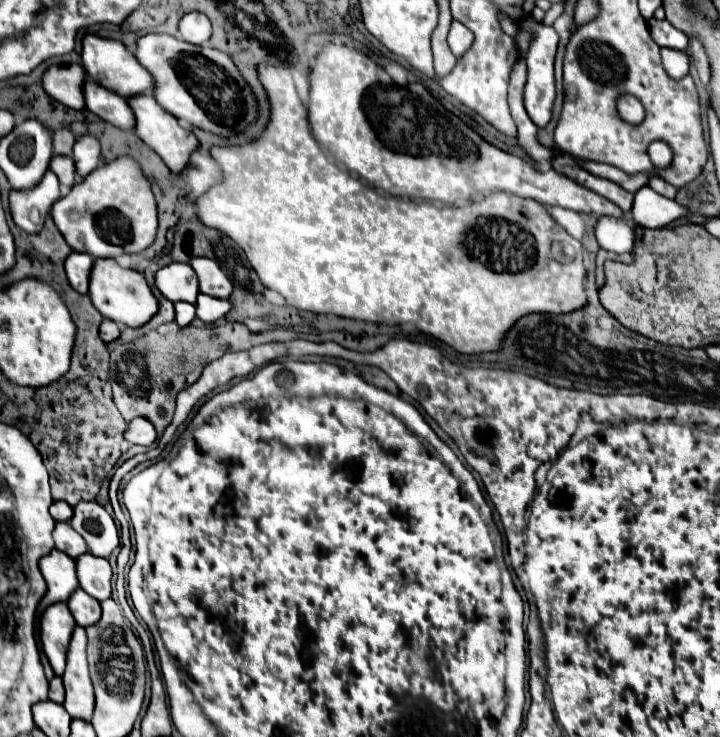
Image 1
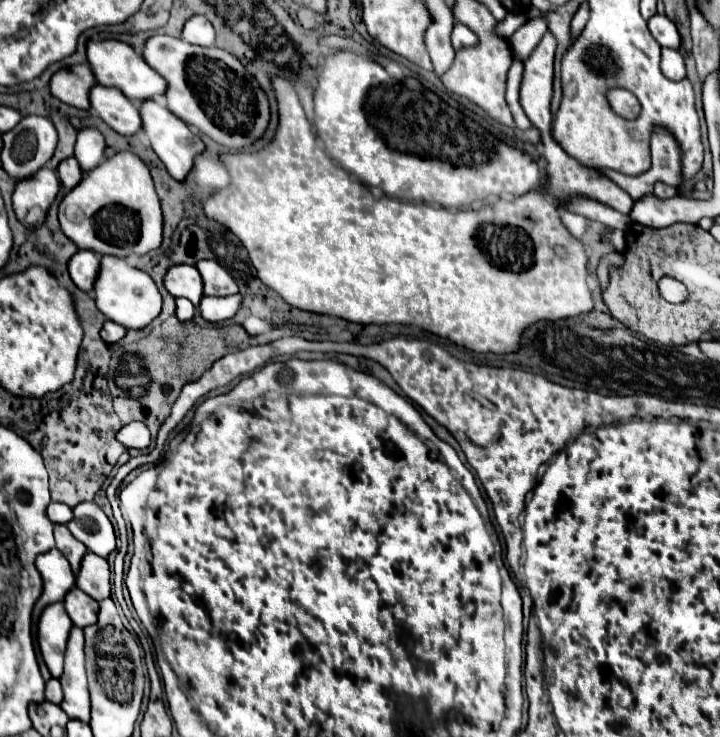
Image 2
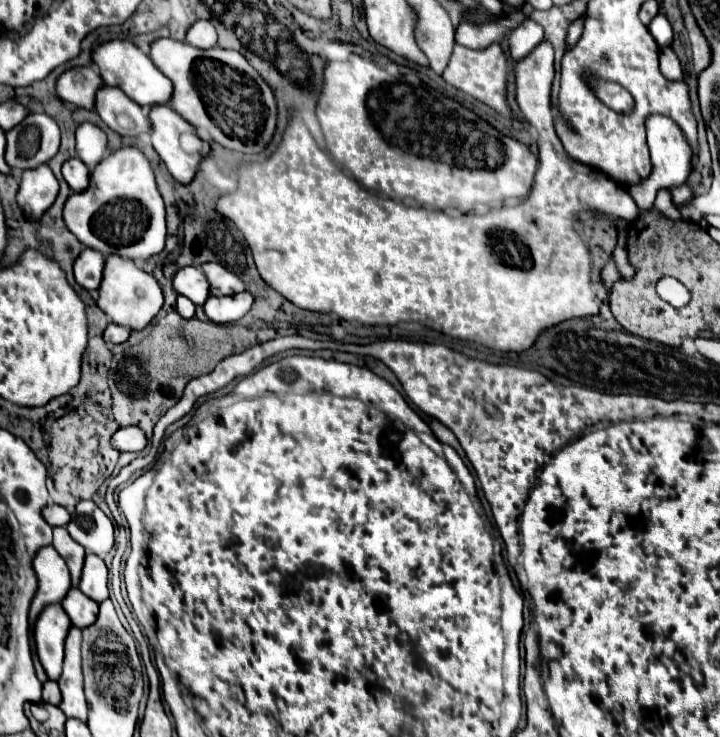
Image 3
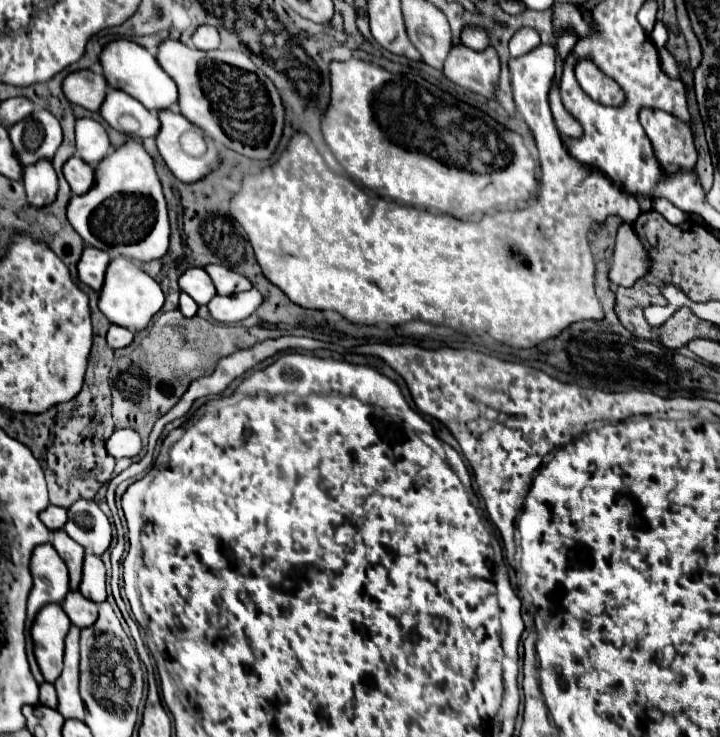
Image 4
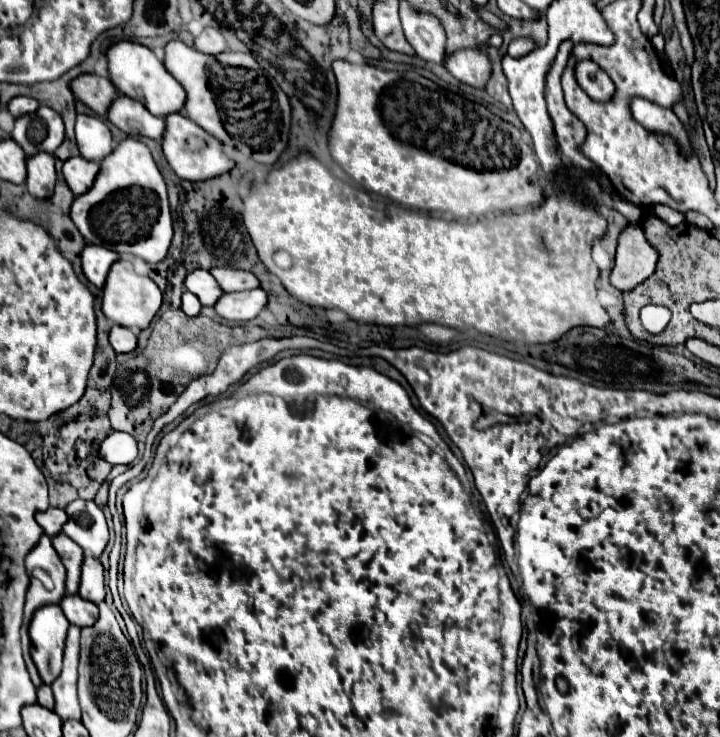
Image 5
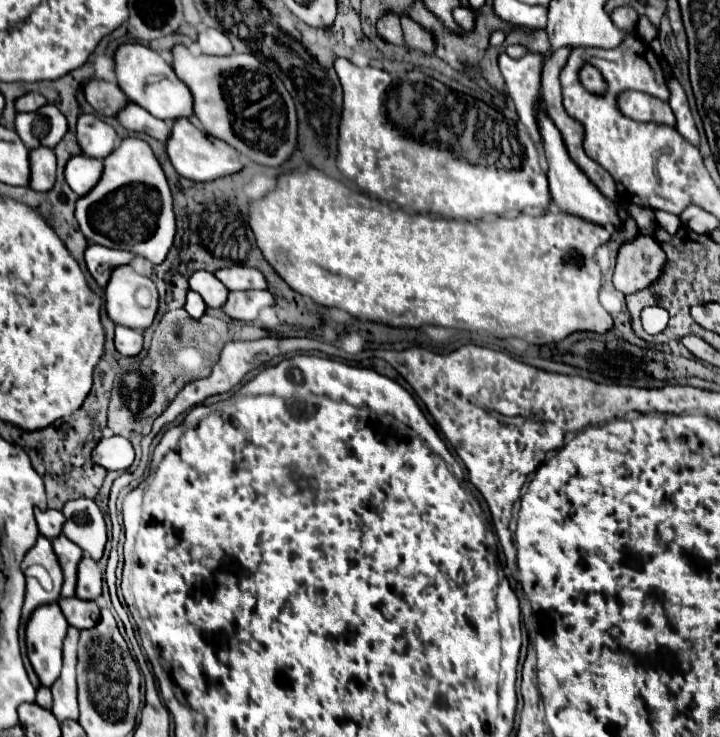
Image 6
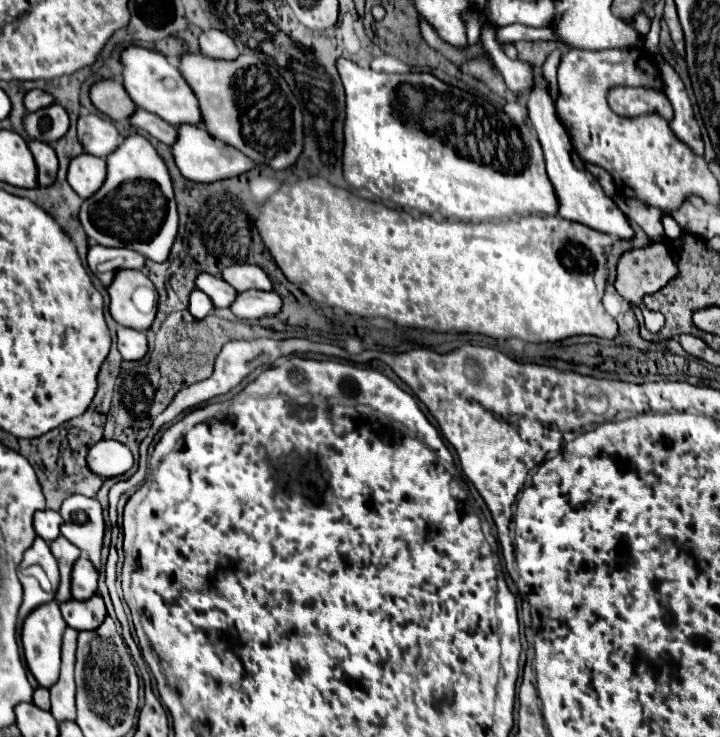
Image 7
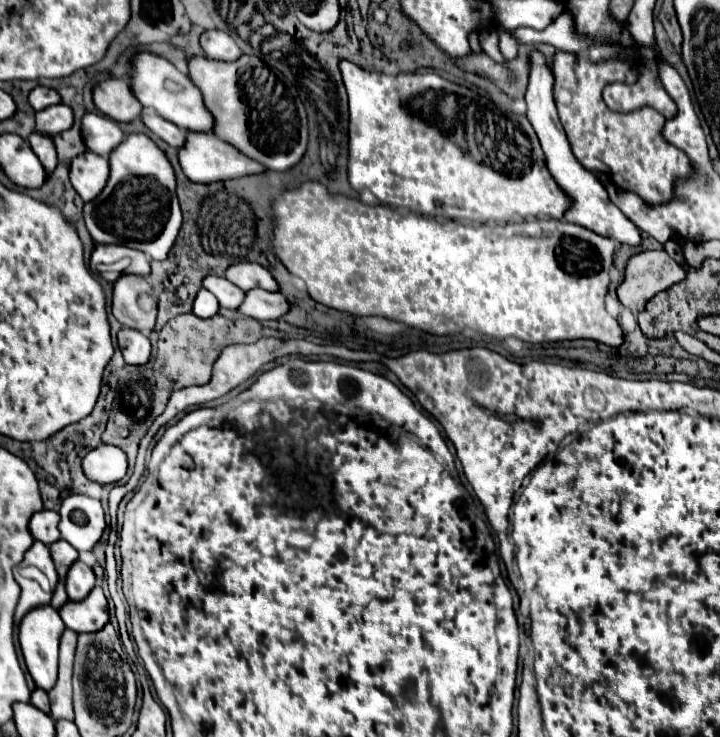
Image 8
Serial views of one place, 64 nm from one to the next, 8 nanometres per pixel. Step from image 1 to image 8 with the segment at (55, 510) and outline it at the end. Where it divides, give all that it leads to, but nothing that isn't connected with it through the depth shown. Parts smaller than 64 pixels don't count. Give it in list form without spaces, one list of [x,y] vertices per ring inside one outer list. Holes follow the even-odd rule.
[[[40,510],[30,520],[30,532],[32,532],[32,536],[36,540],[40,540],[44,544],[52,544],[52,542],[56,542],[60,538],[58,522],[60,522],[60,514],[58,512]]]

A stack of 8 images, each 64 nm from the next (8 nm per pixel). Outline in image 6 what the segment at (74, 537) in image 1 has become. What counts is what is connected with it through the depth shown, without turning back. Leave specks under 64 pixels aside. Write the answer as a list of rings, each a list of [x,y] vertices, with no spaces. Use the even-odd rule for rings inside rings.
[[[60,534],[52,540],[52,548],[60,560],[62,570],[64,570],[62,596],[74,596],[76,578],[78,578],[78,562],[82,560],[82,550],[72,540],[68,540],[64,534]]]

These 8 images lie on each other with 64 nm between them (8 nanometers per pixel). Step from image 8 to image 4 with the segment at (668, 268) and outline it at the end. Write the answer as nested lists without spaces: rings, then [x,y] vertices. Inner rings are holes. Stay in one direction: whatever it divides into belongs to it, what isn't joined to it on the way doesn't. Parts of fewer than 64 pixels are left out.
[[[622,224],[618,228],[618,236],[616,236],[616,250],[612,256],[612,266],[610,266],[610,282],[616,286],[632,286],[640,276],[644,276],[644,270],[646,270],[644,248],[640,248],[640,242],[638,242],[632,226]]]

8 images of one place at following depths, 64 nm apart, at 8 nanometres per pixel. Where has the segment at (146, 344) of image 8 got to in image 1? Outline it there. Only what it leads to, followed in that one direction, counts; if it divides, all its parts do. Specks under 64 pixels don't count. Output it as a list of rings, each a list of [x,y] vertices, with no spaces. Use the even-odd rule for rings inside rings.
[[[102,320],[102,324],[100,324],[100,338],[102,338],[104,342],[112,342],[112,340],[116,340],[118,336],[120,336],[118,326],[116,326],[112,320]]]

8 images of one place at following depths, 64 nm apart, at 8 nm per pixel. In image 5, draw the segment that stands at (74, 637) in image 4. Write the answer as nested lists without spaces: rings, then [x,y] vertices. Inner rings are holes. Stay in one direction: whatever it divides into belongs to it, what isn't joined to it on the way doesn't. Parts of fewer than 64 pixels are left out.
[[[70,626],[68,630],[68,638],[66,638],[66,650],[64,650],[64,668],[62,674],[56,678],[56,682],[52,682],[52,690],[54,690],[54,698],[56,698],[56,706],[54,712],[62,718],[62,720],[80,720],[82,710],[78,704],[78,694],[76,694],[76,680],[78,680],[78,646],[80,640],[80,628]]]

